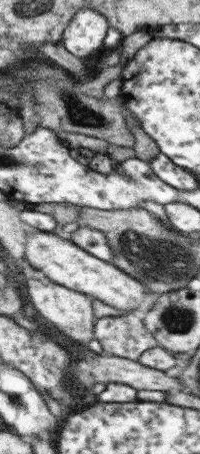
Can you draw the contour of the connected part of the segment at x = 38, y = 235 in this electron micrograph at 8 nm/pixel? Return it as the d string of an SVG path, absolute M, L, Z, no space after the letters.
M39 230L27 234L22 259L30 265L31 269L39 269L47 280L82 293L91 299L99 299L104 304L123 310L125 313L133 310L147 311L155 304L156 296L149 294L143 283L125 275L125 272L110 262L89 255L89 252L77 247L71 239L63 239L53 231Z

